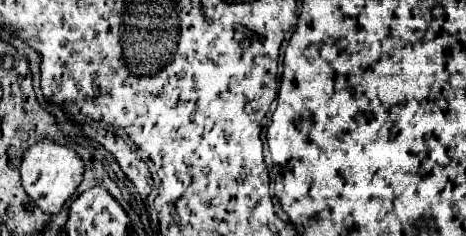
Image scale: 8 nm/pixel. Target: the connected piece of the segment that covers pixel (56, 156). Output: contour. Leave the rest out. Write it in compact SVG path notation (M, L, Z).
M47 138L39 140L29 150L25 150L19 170L25 192L43 212L49 214L57 214L63 208L63 204L75 194L77 186L83 180L83 160L77 156L77 152Z

